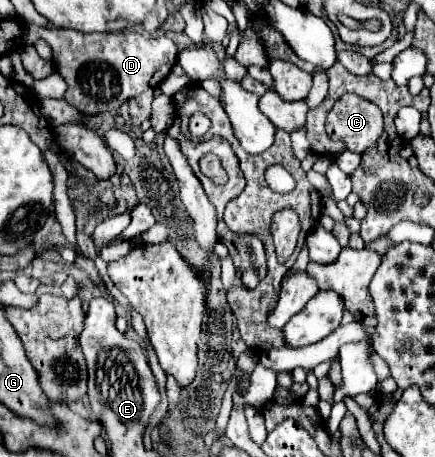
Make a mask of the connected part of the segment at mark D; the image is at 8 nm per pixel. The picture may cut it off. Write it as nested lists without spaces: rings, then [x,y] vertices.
[[[36,24],[24,26],[24,42],[46,40],[54,50],[54,68],[66,80],[66,102],[76,104],[80,112],[100,114],[118,110],[128,98],[142,94],[148,88],[158,88],[170,74],[176,62],[176,44],[168,36],[148,38],[136,32],[106,32],[106,34],[80,34],[62,28],[44,28]]]

